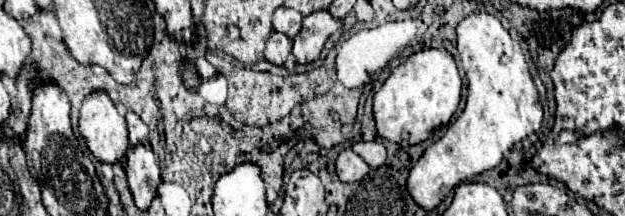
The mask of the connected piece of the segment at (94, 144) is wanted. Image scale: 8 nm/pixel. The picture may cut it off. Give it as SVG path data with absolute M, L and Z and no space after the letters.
M91 92L81 106L79 132L85 138L87 148L101 162L121 162L127 154L127 124L117 112L111 98L103 92Z

